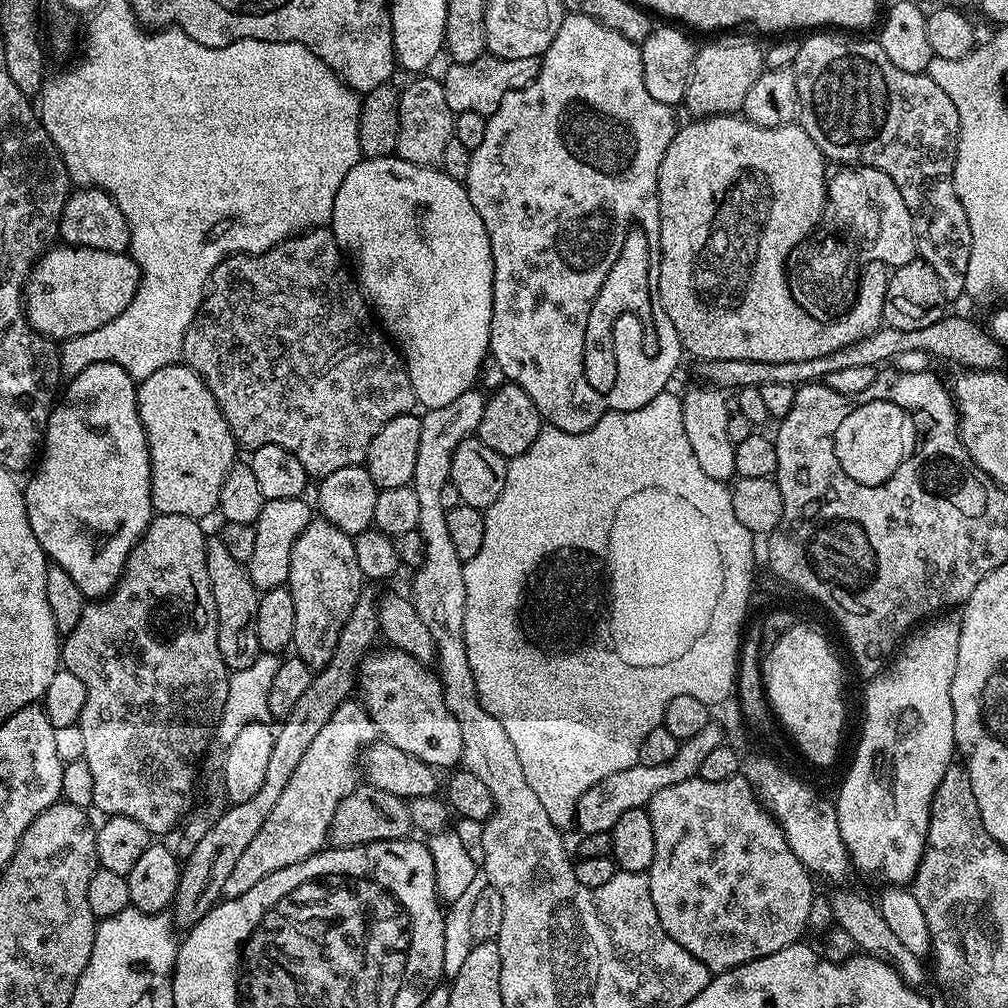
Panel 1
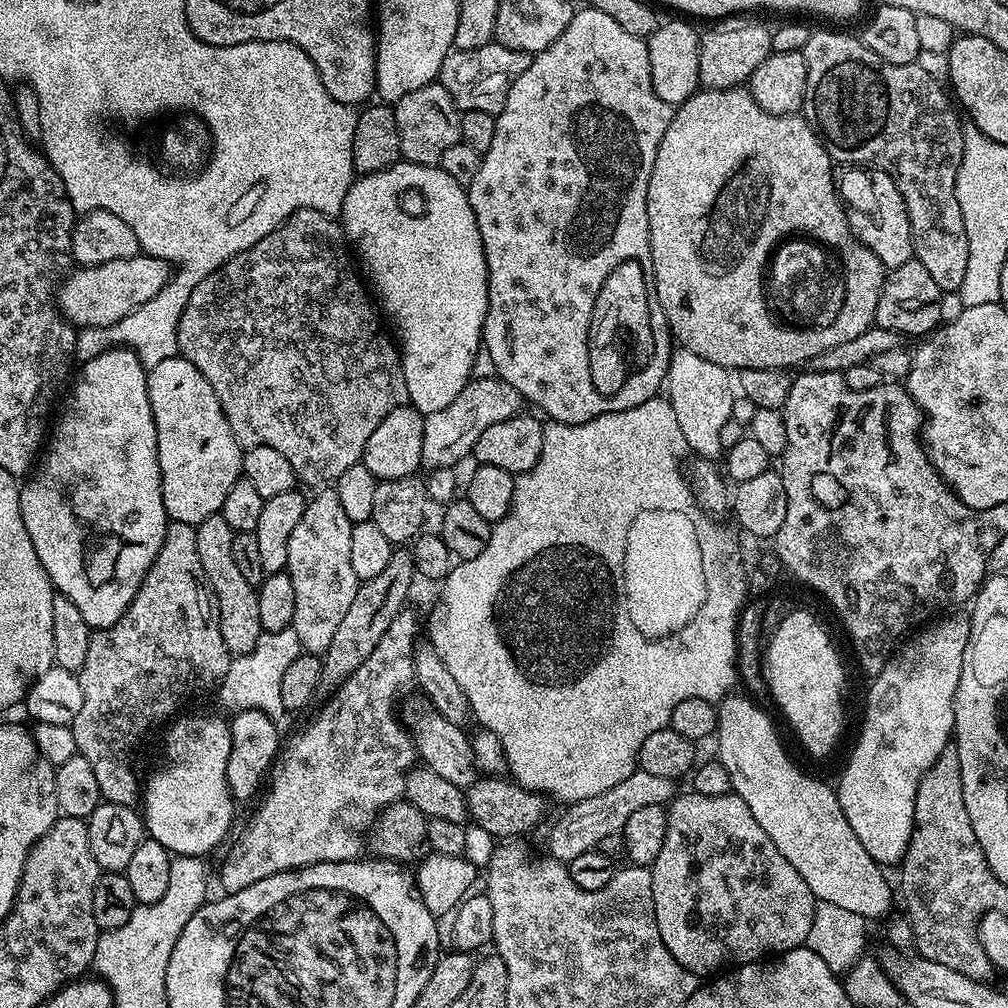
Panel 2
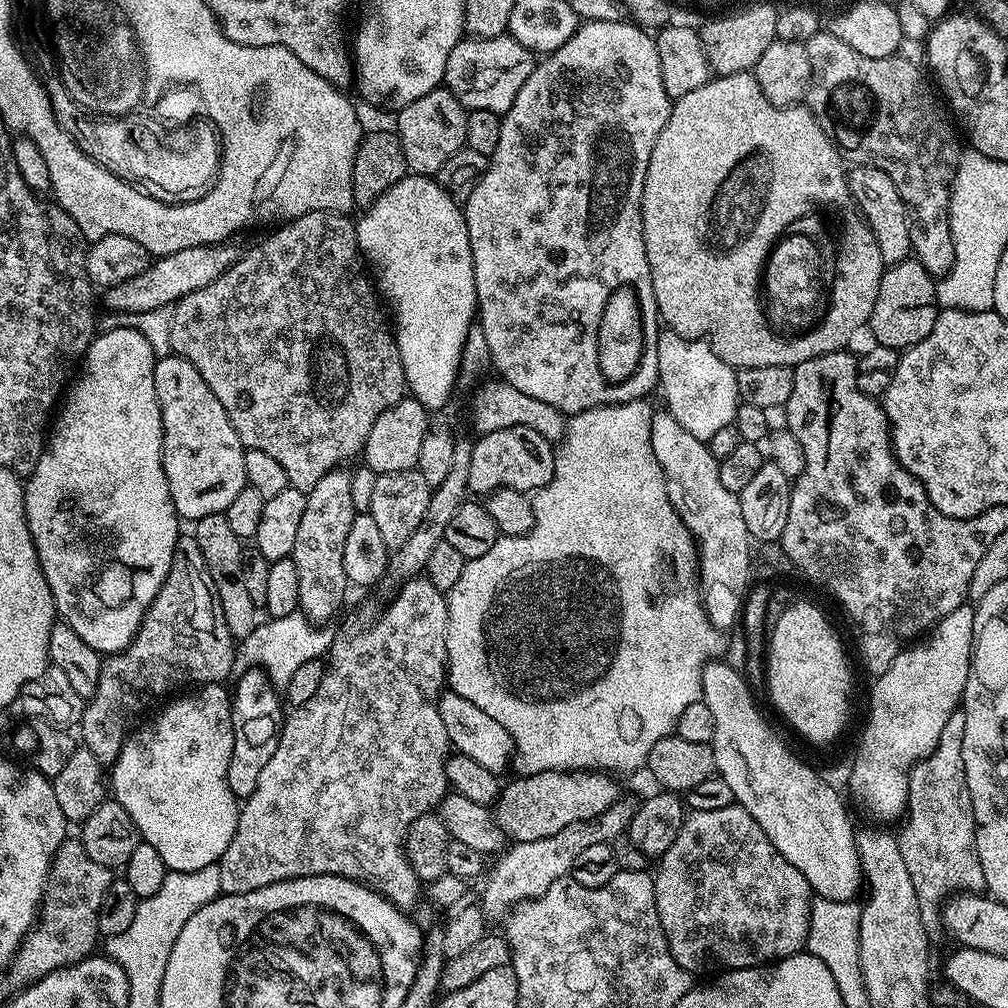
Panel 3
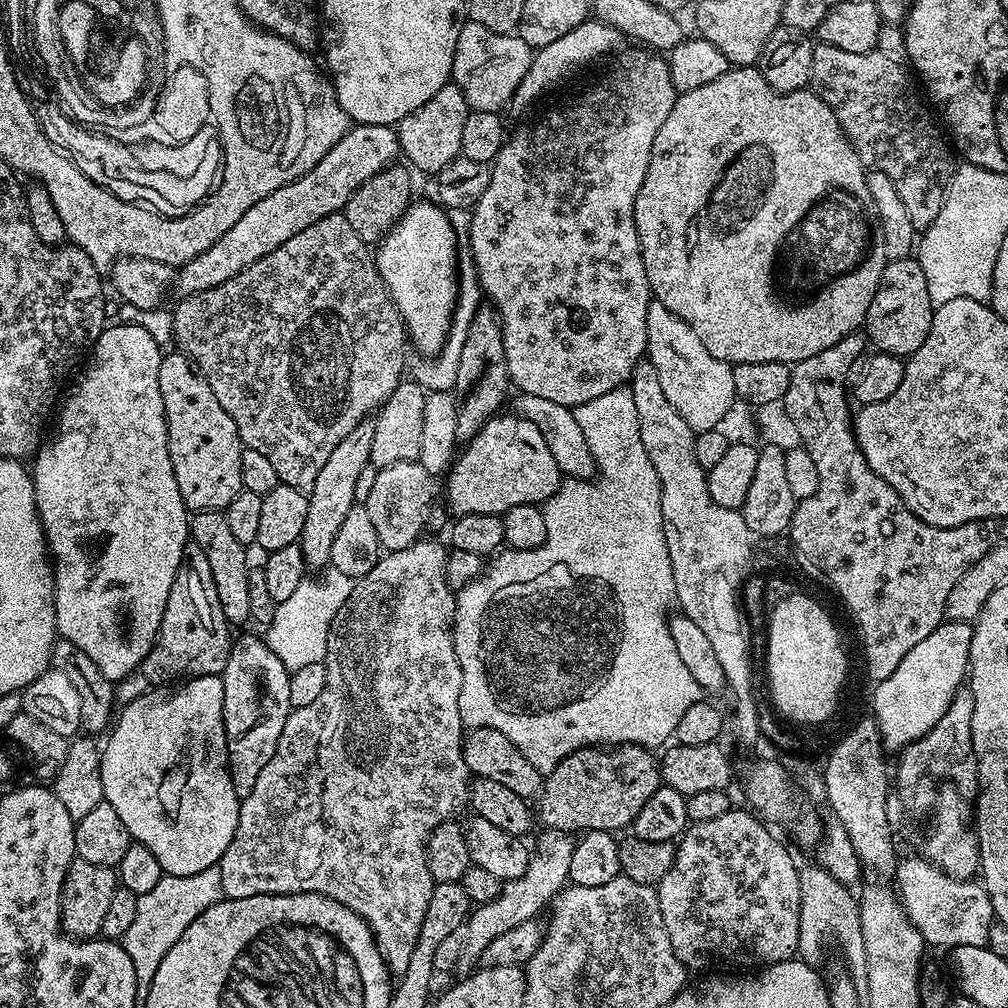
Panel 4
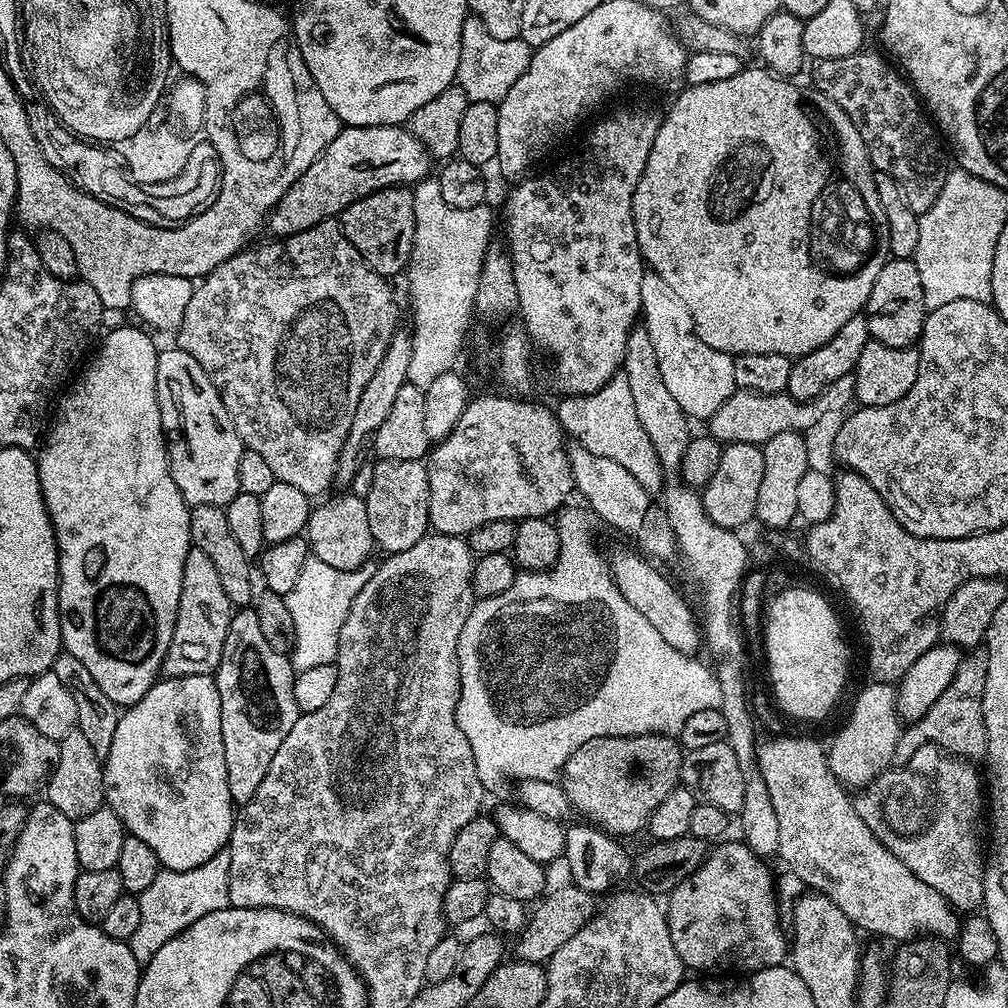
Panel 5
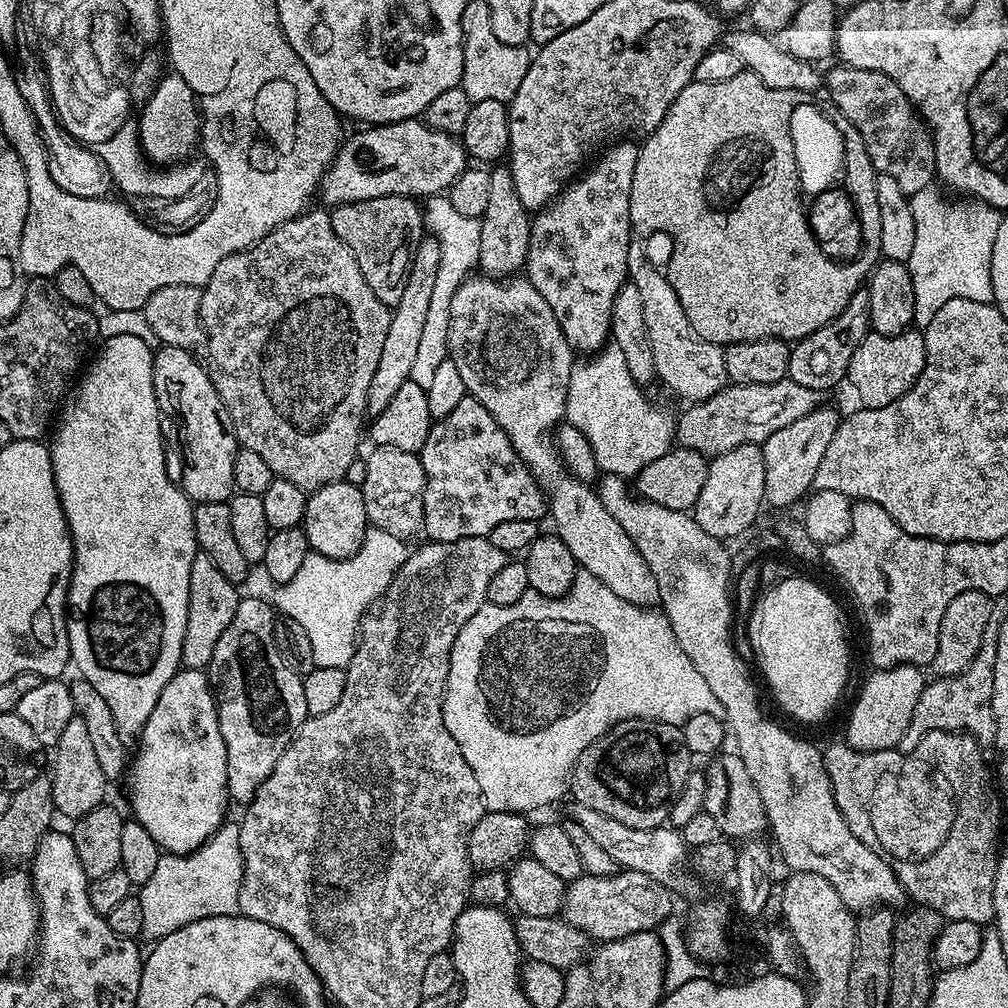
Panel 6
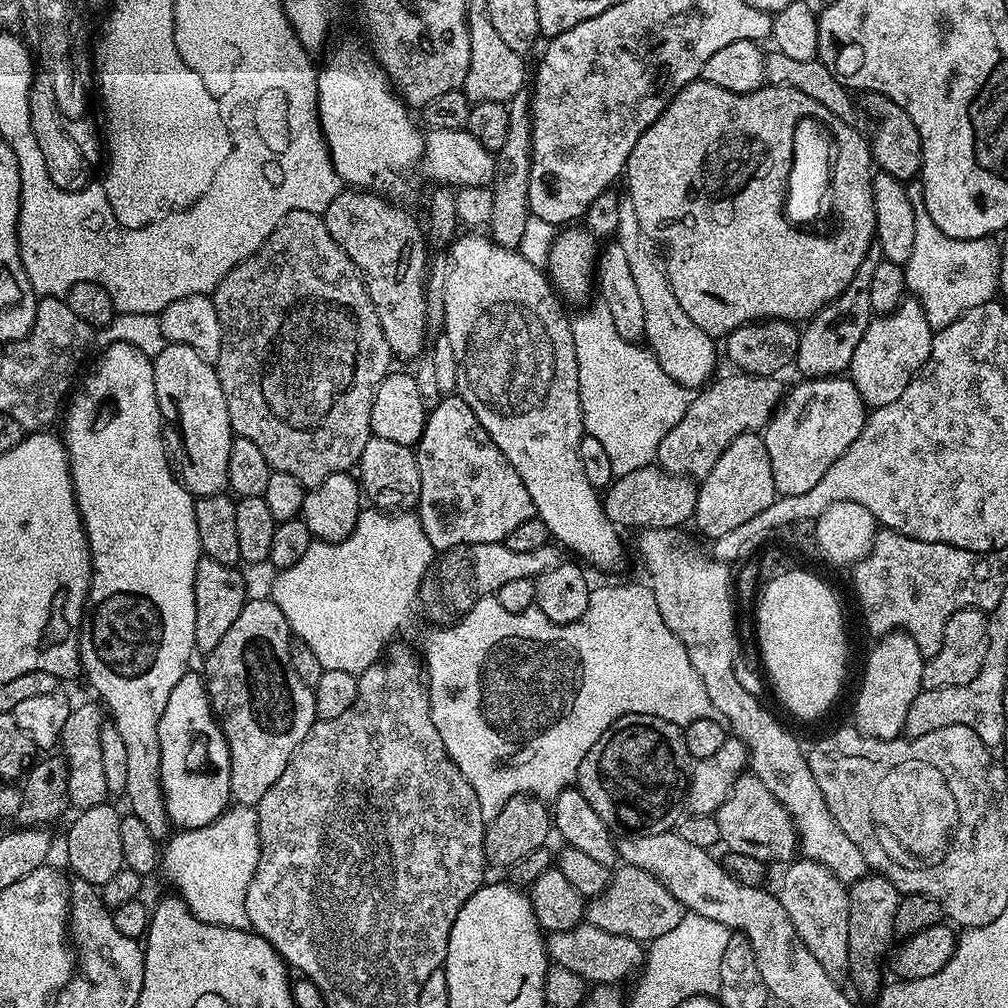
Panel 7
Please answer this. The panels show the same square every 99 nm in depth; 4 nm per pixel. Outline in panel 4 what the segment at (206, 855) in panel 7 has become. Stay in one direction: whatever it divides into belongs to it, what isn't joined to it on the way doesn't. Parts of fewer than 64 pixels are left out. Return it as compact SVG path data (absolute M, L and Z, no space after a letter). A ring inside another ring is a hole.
M219 867L198 870L198 874L185 876L164 875L154 886L154 890L136 897L138 911L134 913L134 922L130 930L126 930L123 946L126 954L130 954L130 962L134 965L136 987L146 990L150 982L154 982L154 974L158 970L158 962L166 958L166 950L182 938L182 930L202 914L202 910L210 910L224 896L222 890L222 874Z

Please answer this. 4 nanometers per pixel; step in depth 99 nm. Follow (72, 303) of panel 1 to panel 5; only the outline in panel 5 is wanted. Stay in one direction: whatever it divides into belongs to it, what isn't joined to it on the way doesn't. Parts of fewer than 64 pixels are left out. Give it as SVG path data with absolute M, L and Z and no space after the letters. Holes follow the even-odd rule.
M391 124L390 126L362 126L361 128L349 128L347 126L341 127L340 133L332 137L330 146L326 146L326 150L323 154L321 154L321 156L319 156L319 158L316 159L314 163L311 164L300 177L298 177L298 179L291 181L291 183L285 187L284 197L272 207L271 212L269 212L266 217L266 228L269 228L269 230L273 232L271 235L276 238L298 234L300 231L310 230L310 228L318 222L339 217L340 213L346 210L346 206L350 206L356 200L361 200L364 196L369 196L375 192L381 192L384 188L416 185L420 180L423 180L429 175L430 170L428 170L428 167L430 167L431 164L434 164L434 160L433 157L428 155L426 146L422 146L422 142L418 142L418 138L414 138L414 134L409 132L407 127L397 126L395 124Z

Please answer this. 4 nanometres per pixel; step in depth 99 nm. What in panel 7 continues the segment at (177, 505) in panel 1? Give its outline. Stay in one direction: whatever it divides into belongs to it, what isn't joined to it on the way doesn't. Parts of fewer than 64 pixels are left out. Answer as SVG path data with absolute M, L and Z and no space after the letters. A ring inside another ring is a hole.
M167 343L165 348L158 354L152 362L154 370L154 390L158 398L158 406L160 407L160 415L165 421L173 420L176 423L176 428L180 431L180 436L184 439L184 476L182 472L182 483L193 497L199 498L202 496L213 496L219 492L224 492L228 488L228 467L230 466L230 446L234 439L234 433L230 422L230 414L227 413L226 400L223 397L222 386L219 385L217 369L206 363L202 358L198 358L198 354L190 346L182 346L181 344Z

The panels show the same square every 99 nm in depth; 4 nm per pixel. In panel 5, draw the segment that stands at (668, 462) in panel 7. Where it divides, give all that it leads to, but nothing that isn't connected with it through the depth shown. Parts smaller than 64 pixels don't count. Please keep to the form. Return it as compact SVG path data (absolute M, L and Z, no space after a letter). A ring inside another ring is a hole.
M853 371L847 372L837 381L830 382L819 395L808 401L796 401L783 392L776 395L760 395L757 392L737 390L706 422L707 435L723 444L746 441L748 444L761 445L780 433L807 432L806 430L814 427L826 416L840 411L843 413L855 401L855 376Z

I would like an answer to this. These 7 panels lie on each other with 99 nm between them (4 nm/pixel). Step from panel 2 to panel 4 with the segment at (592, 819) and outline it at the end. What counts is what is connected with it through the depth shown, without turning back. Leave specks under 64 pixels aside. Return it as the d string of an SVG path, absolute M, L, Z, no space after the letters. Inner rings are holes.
M551 830L543 834L536 848L533 847L524 872L516 879L505 881L495 899L471 911L464 925L460 956L455 966L455 971L459 975L465 976L475 971L481 954L494 938L525 924L528 920L535 919L539 915L537 912L543 907L545 909L555 899L557 893L567 885L575 839L569 833L557 833Z

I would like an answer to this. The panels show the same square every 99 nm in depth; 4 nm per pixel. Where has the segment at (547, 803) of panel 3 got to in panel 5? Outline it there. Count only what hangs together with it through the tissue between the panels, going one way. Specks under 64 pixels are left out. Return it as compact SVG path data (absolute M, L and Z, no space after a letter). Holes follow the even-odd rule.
M658 734L607 736L582 742L566 758L562 787L573 809L616 838L643 833L650 814L680 784L682 749L673 737Z

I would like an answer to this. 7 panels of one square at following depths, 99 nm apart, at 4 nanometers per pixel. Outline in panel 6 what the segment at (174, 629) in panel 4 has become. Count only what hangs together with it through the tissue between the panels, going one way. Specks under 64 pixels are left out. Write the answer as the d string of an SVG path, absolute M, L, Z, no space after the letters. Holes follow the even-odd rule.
M197 551L194 566L190 566L190 602L180 655L183 667L207 669L214 658L214 646L218 646L218 638L222 638L222 630L234 622L234 610L238 610L241 595L241 589L232 584L222 570L218 570L218 565L205 552Z

